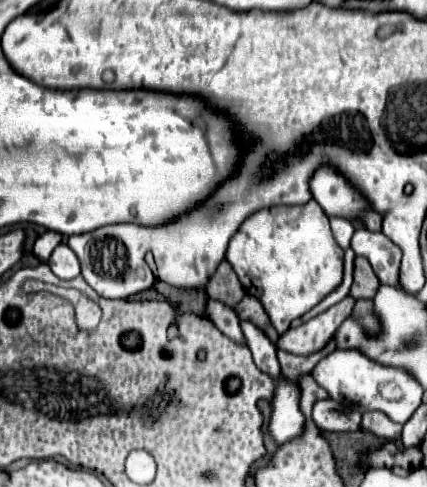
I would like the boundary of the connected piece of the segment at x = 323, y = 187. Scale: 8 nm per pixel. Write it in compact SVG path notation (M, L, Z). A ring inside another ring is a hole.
M322 167L316 171L310 181L310 191L326 215L362 219L365 228L373 232L381 231L382 215L370 211L364 197L360 197L352 189L352 185L330 167Z

